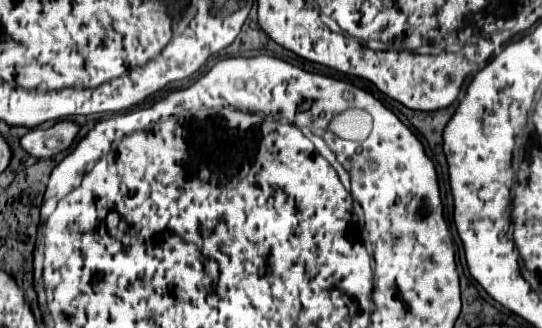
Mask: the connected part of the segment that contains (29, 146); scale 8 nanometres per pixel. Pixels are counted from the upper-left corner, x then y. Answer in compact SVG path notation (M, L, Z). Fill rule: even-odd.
M63 119L49 129L29 131L21 139L21 145L33 157L53 157L53 155L71 147L79 129L81 129L81 125L75 123L73 119Z

